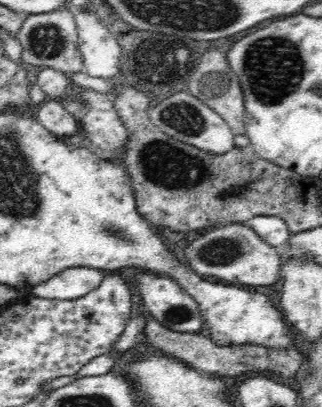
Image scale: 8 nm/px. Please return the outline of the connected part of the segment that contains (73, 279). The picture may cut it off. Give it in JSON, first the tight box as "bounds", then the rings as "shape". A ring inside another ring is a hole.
{"bounds":[29,267,106,300],"shape":[[[73,267],[46,282],[30,288],[29,295],[48,300],[77,300],[98,288],[106,272],[100,269]]]}

